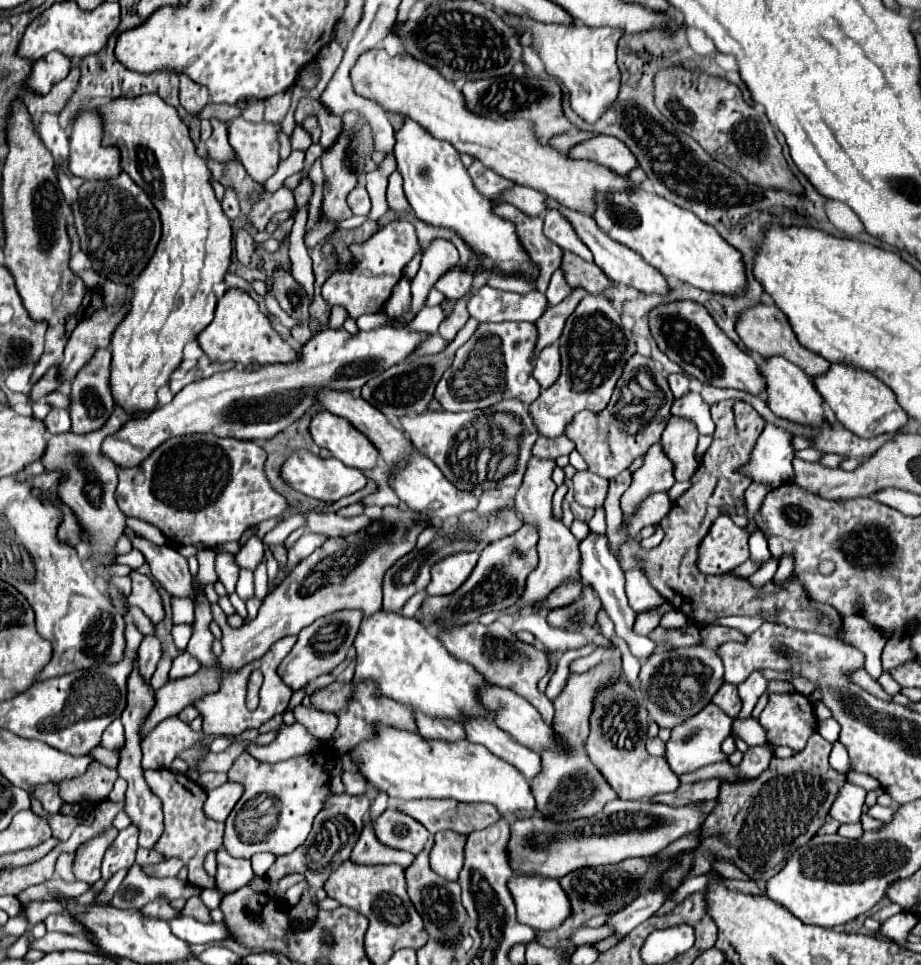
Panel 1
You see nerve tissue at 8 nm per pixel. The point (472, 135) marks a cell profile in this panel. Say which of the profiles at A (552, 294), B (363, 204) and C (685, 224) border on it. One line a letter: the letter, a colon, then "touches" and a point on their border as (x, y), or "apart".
A: apart
B: apart
C: touches (605, 194)

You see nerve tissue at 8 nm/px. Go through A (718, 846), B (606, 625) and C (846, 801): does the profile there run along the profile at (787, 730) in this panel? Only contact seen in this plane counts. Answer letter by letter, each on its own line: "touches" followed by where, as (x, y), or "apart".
A: touches (807, 742)
B: apart
C: apart

